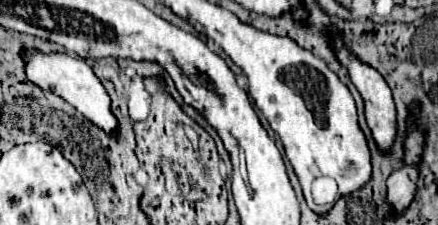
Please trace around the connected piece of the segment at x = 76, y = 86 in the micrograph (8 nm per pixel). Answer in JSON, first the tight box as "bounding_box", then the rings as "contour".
{"bounding_box":[19,50,117,134],"contour":[[[21,50],[19,52],[21,58],[25,60],[25,76],[37,84],[43,90],[51,90],[57,96],[61,96],[63,100],[67,100],[69,104],[73,104],[87,120],[91,120],[93,124],[97,124],[99,128],[103,128],[105,132],[113,134],[117,128],[117,118],[113,116],[111,108],[109,108],[109,94],[105,92],[103,84],[97,80],[95,72],[91,70],[91,66],[81,60],[81,58],[71,58],[69,54],[63,52],[41,52],[41,50]]]}

